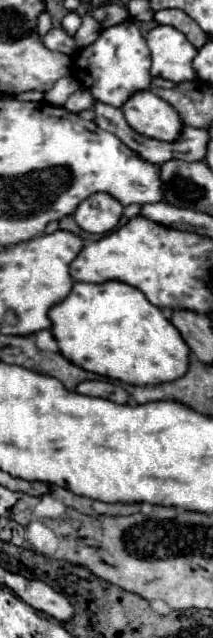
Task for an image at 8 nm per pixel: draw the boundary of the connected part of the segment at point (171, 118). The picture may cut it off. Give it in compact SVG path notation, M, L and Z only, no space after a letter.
M153 92L133 94L121 110L135 132L153 140L179 140L185 126L175 108Z

